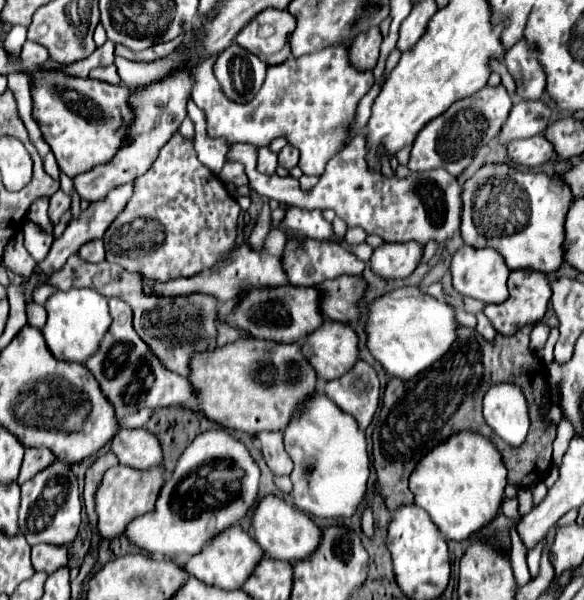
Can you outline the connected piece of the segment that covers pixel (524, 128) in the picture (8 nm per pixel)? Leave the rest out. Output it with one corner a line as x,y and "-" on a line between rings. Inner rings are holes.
518,102
512,106
508,122
504,122
498,142
508,144
518,138
530,138
542,134
550,122
550,108
542,102

